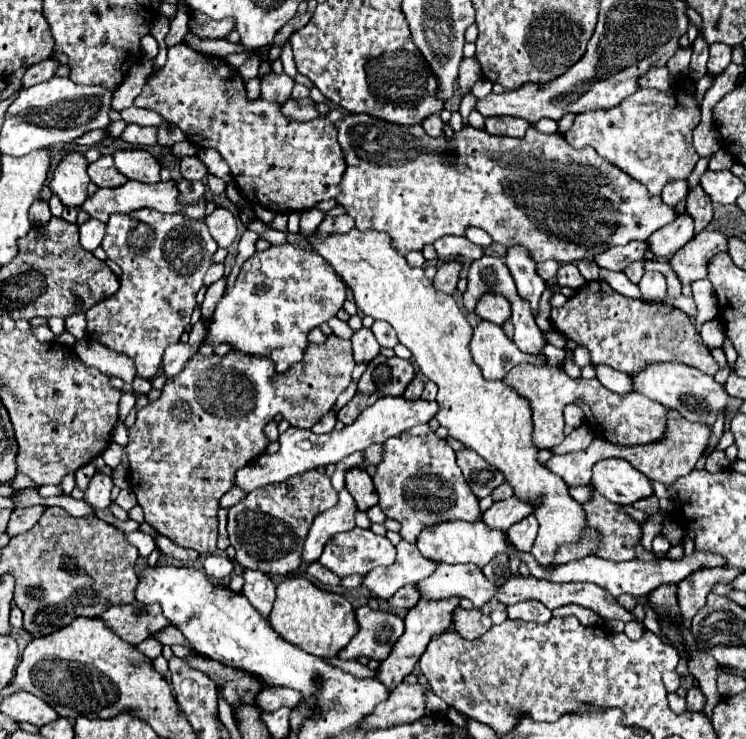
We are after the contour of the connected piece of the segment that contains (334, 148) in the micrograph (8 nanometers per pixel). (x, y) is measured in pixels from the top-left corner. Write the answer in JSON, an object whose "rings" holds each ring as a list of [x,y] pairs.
{"rings":[[[182,43],[170,47],[170,49],[168,49],[168,61],[166,61],[164,69],[158,71],[154,77],[148,79],[148,83],[144,85],[142,93],[134,99],[134,103],[136,103],[136,107],[156,111],[166,123],[172,123],[172,125],[180,127],[182,133],[188,137],[190,143],[194,143],[194,145],[198,145],[198,147],[212,147],[212,149],[220,151],[220,155],[228,161],[230,169],[232,169],[232,177],[234,177],[234,183],[236,183],[238,191],[240,191],[242,195],[248,195],[248,197],[252,199],[252,203],[258,203],[258,205],[262,205],[262,207],[266,207],[266,209],[270,209],[270,211],[274,211],[274,213],[306,211],[306,209],[312,209],[312,207],[314,207],[316,203],[320,203],[320,201],[334,199],[334,197],[338,195],[338,191],[340,191],[338,185],[340,185],[342,175],[344,175],[344,171],[346,171],[346,161],[344,161],[344,153],[342,153],[342,149],[340,149],[340,145],[338,145],[338,139],[336,139],[336,135],[338,135],[336,125],[334,125],[332,121],[328,121],[326,117],[318,117],[318,119],[314,119],[314,121],[304,121],[304,123],[300,123],[300,121],[294,121],[294,119],[286,117],[286,115],[280,111],[280,105],[282,105],[282,103],[278,103],[278,101],[266,101],[266,99],[260,99],[260,97],[254,99],[254,101],[250,101],[250,99],[246,97],[244,79],[240,77],[240,73],[238,73],[234,67],[230,67],[228,63],[224,63],[224,61],[216,61],[214,55],[196,53],[196,51],[192,51],[190,47],[186,47],[186,45],[182,45]]]}

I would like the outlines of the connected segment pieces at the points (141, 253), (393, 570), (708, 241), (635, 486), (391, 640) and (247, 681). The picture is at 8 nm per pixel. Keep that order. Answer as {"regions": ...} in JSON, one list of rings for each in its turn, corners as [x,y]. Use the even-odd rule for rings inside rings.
{"regions":[[[[146,207],[126,215],[110,215],[100,247],[120,265],[122,279],[114,295],[96,303],[86,313],[88,337],[132,357],[138,377],[152,379],[160,369],[164,349],[178,343],[190,323],[202,277],[218,249],[216,241],[200,219],[166,215]]],[[[400,541],[396,549],[398,549],[398,557],[392,565],[372,569],[362,581],[362,585],[380,599],[390,599],[400,587],[430,577],[438,567],[436,561],[422,557],[416,545]]],[[[702,231],[688,245],[684,245],[672,259],[670,265],[684,285],[708,275],[708,263],[718,253],[728,251],[728,237],[720,231]]],[[[624,459],[598,461],[594,465],[592,483],[596,491],[618,505],[632,505],[638,499],[648,499],[654,495],[650,479]]],[[[368,605],[356,609],[356,619],[360,623],[360,631],[346,645],[346,649],[340,651],[338,657],[358,659],[360,655],[366,655],[370,659],[384,661],[404,633],[404,619],[380,609],[374,611]]],[[[190,655],[186,657],[186,661],[208,673],[216,683],[224,683],[224,687],[220,687],[218,691],[232,707],[240,705],[242,701],[254,705],[254,697],[262,689],[262,685],[258,685],[254,677],[246,677],[246,673],[238,673],[236,669],[226,669],[216,661],[206,661],[206,657],[198,655]]]]}

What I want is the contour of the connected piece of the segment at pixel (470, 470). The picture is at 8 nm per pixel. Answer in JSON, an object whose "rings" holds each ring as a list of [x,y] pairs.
{"rings":[[[458,451],[458,467],[462,469],[466,483],[478,499],[488,497],[500,483],[504,483],[504,475],[488,465],[482,457],[478,457],[476,451]]]}

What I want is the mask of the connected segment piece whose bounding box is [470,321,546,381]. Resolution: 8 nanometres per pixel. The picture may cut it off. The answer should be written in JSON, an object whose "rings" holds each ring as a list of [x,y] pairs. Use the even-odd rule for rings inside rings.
{"rings":[[[482,321],[474,329],[470,353],[474,357],[474,363],[482,369],[484,379],[488,381],[500,381],[518,363],[546,364],[546,357],[543,354],[528,355],[518,351],[516,345],[504,335],[502,327],[490,321]]]}

